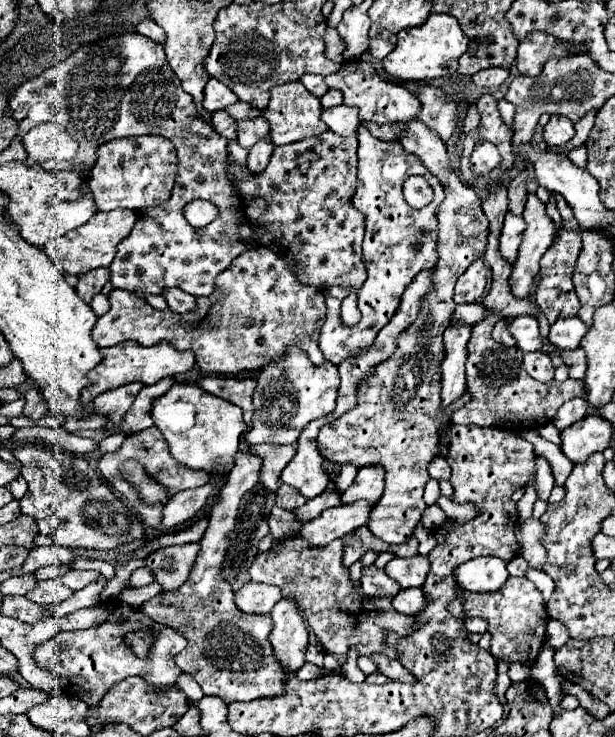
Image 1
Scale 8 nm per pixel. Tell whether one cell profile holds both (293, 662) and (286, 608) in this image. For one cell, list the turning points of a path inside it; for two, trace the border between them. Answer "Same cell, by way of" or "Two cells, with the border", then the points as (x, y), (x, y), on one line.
Same cell, by way of (290, 638), (291, 613)

